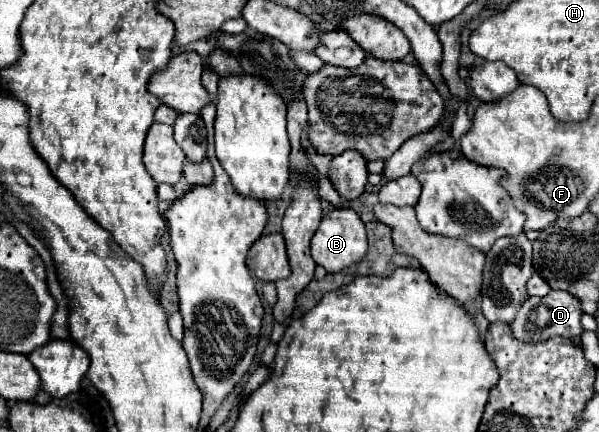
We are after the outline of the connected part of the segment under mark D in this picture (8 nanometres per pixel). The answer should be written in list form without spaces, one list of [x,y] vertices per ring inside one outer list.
[[[551,290],[543,298],[527,298],[523,302],[523,308],[519,310],[515,322],[511,322],[511,330],[515,330],[515,338],[523,338],[525,342],[537,342],[537,340],[547,340],[553,336],[563,336],[563,338],[575,338],[581,336],[583,326],[581,326],[581,302],[573,294],[567,294],[565,290]]]

